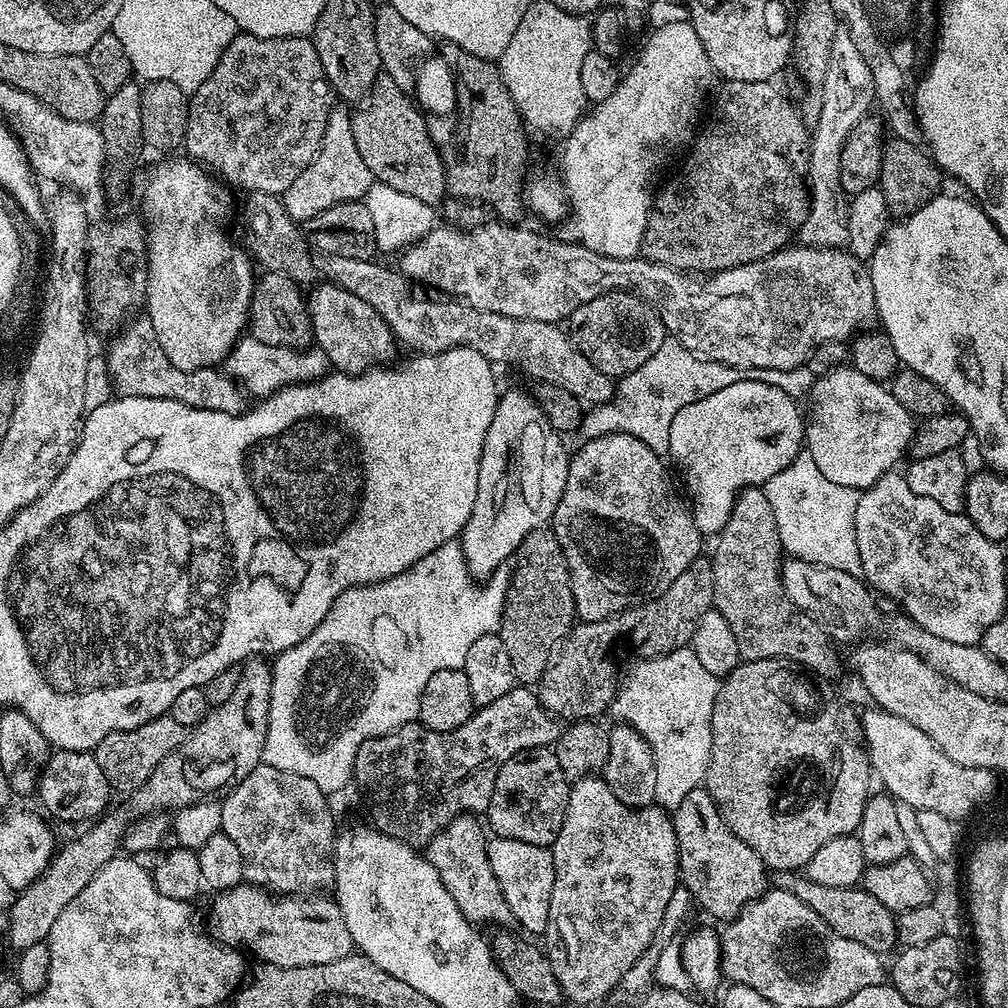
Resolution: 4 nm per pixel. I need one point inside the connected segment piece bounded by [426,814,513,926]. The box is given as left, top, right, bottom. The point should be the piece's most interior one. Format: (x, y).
(459, 852)

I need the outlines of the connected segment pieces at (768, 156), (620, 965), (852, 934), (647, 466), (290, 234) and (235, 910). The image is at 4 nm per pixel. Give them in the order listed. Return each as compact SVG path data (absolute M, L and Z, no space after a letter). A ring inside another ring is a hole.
M729 80L719 85L715 93L716 105L712 108L712 117L708 120L708 125L699 129L698 135L691 141L690 149L692 153L688 156L688 161L684 164L684 169L665 186L664 189L655 193L652 201L652 209L646 222L646 230L642 238L640 247L643 259L653 260L662 266L677 268L679 272L690 272L693 274L711 274L721 272L734 266L749 264L755 260L766 258L770 254L780 251L789 243L788 240L797 235L802 226L802 222L808 217L808 142L810 139L809 125L804 123L804 118L799 107L796 108L775 88L772 80L762 82L738 82Z
M593 774L591 776L583 776L581 780L575 781L569 787L566 818L562 822L562 830L558 830L558 838L550 847L554 858L554 891L550 894L548 923L551 935L556 935L557 950L564 955L564 960L558 960L558 958L552 960L552 970L557 976L561 990L564 992L565 1001L570 1002L570 1000L573 1000L576 1004L596 1004L599 1000L606 999L611 992L615 993L619 989L623 975L654 942L654 936L662 924L663 915L666 914L666 906L669 905L670 894L673 893L680 880L680 851L678 850L676 831L672 825L671 815L665 809L659 806L646 808L626 806L616 797L607 780Z
M777 872L774 876L774 884L779 891L794 894L798 902L806 902L834 934L842 934L842 938L850 938L854 942L862 942L866 950L874 950L881 954L891 953L897 947L896 917L897 913L890 911L878 898L874 898L865 888L843 888L842 886L818 886L807 874L796 872ZM893 947L893 948L892 948ZM892 948L892 949L891 949Z
M610 433L604 437L596 437L592 441L581 443L576 449L577 452L571 453L568 462L568 477L566 478L566 490L562 490L562 498L554 510L550 527L552 532L558 538L562 546L562 554L566 558L566 566L570 570L570 582L572 583L572 593L574 594L574 606L576 615L581 621L586 623L598 622L616 615L624 608L634 607L644 601L652 600L655 596L662 594L672 582L683 571L686 571L691 563L701 555L700 541L702 535L695 525L689 505L676 493L676 488L672 485L672 480L668 477L668 472L664 469L661 453L651 449L646 443L639 440L638 437L632 437L628 433Z
M250 192L243 198L245 199L243 243L250 249L253 261L259 267L261 264L264 272L281 272L301 286L311 285L317 279L315 276L318 276L318 264L315 259L312 261L313 253L303 235L297 229L296 232L292 229L295 228L294 222L284 213L283 199L265 192Z
M241 882L239 884L236 884L230 889L226 889L224 891L217 891L215 895L212 896L212 905L209 906L208 908L208 924L206 920L206 928L207 931L210 933L211 937L213 940L218 940L222 944L226 944L229 946L235 946L241 950L243 950L245 953L251 954L253 952L254 955L257 956L257 961L266 963L266 964L273 964L274 966L278 966L279 968L297 968L298 966L322 966L326 962L338 962L342 958L346 958L347 956L353 955L354 952L354 945L352 943L352 939L350 938L350 930L346 930L346 918L342 918L342 910L340 907L336 905L335 899L331 895L328 894L305 894L303 896L281 896L279 894L269 894L264 891L263 888L255 888L253 884L249 884L247 882Z

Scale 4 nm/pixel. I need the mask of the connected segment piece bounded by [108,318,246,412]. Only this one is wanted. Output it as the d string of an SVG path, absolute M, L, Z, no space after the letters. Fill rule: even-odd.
M135 318L129 319L111 340L112 345L108 348L108 376L119 395L170 398L202 410L245 411L246 393L231 376L225 374L219 367L189 372L178 369L162 352L151 324L140 324Z

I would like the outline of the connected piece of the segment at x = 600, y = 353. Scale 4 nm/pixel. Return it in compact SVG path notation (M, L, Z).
M603 292L594 298L594 302L578 306L578 310L574 310L574 314L566 321L576 349L595 368L613 378L621 378L638 370L666 339L660 315L648 304L628 304L628 300L630 296L627 292Z

